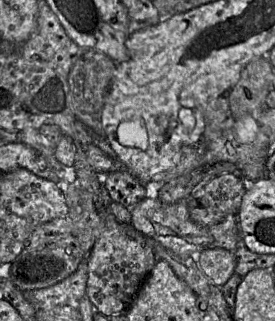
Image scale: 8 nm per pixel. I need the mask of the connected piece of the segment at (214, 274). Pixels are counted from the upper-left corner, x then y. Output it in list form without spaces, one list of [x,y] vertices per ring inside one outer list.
[[[209,248],[200,252],[197,264],[210,282],[221,287],[233,274],[236,258],[233,251]]]

